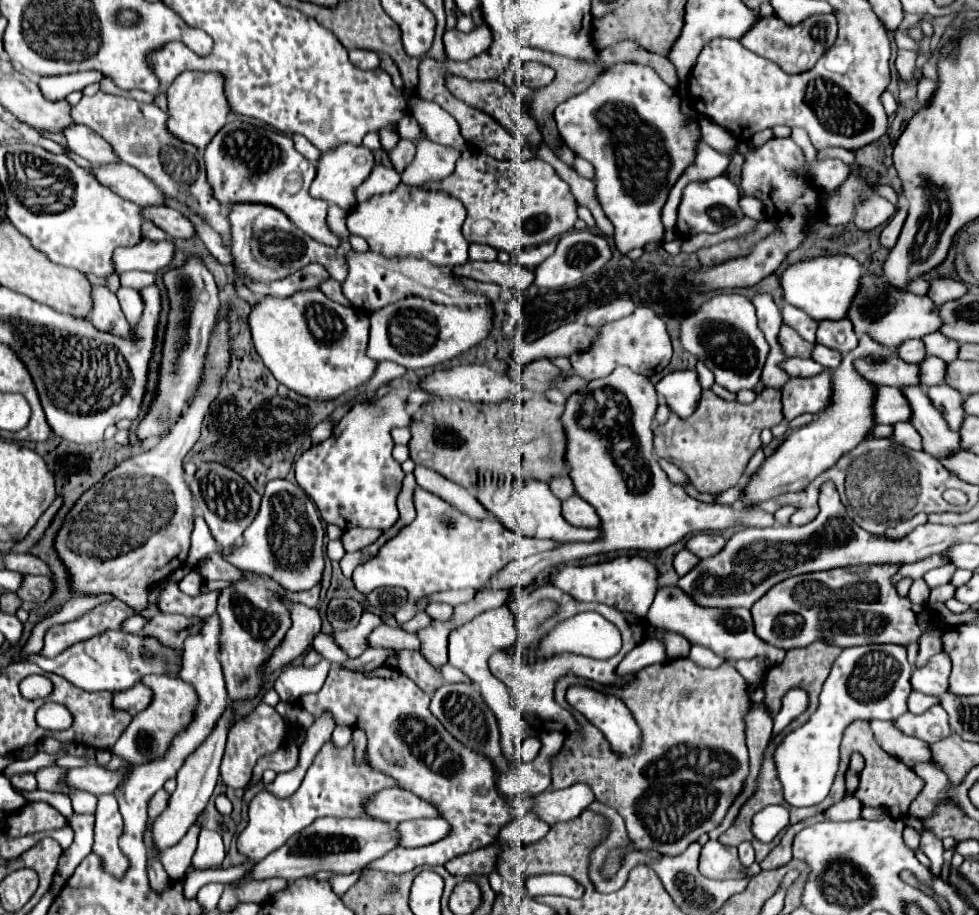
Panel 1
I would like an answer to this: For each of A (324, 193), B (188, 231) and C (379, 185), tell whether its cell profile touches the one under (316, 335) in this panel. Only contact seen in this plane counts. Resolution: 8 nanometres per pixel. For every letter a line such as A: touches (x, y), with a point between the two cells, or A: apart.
A: apart
B: apart
C: apart

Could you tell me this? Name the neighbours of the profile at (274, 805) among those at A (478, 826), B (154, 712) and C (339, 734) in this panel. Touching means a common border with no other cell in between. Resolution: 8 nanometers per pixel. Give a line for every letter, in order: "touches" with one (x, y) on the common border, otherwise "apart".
A: touches (379, 770)
B: apart
C: touches (339, 746)

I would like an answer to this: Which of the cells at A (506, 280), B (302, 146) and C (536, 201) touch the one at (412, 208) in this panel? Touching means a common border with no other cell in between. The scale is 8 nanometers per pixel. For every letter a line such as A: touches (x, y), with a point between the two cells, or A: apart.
A: touches (460, 265)
B: apart
C: touches (459, 201)

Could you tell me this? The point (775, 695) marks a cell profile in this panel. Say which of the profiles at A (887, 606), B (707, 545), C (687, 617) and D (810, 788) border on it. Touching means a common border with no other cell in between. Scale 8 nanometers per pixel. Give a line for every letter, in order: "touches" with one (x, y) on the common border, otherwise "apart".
A: touches (814, 641)
B: apart
C: touches (782, 661)
D: touches (824, 681)

